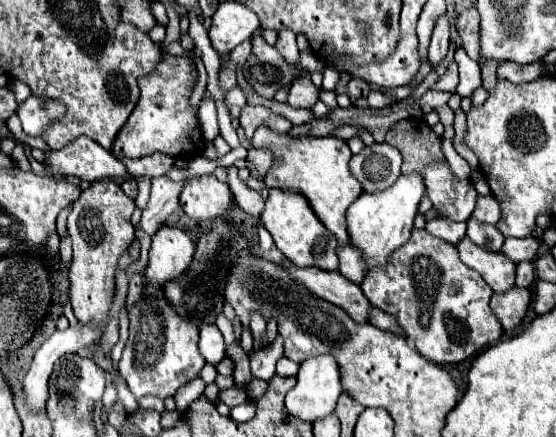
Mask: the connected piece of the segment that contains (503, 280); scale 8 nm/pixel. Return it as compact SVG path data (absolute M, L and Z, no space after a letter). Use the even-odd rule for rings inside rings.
M467 236L456 247L463 263L479 271L495 293L505 293L515 285L517 265L515 261L505 257L505 253L487 253L487 250L477 247Z

